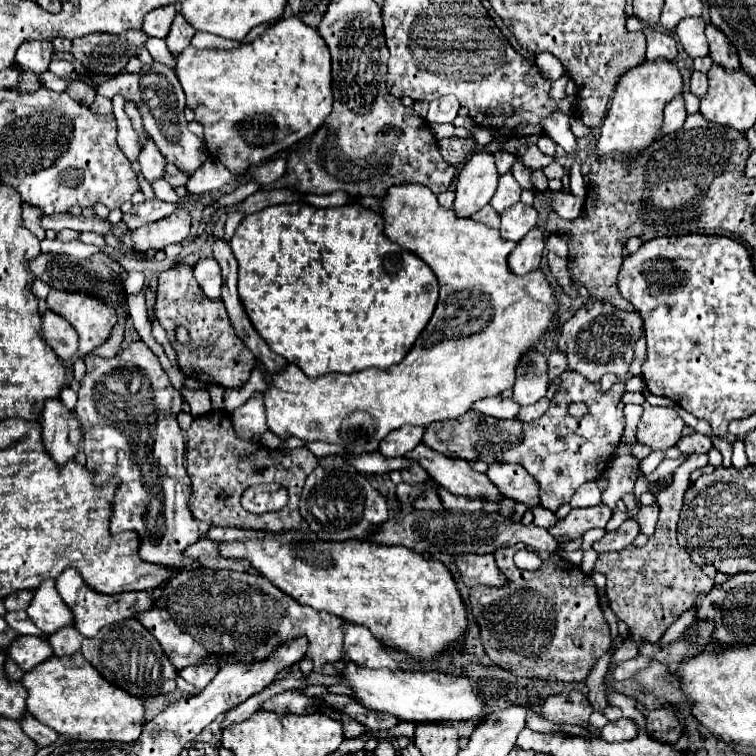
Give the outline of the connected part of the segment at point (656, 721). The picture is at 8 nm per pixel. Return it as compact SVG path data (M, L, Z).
M659 708L659 710L651 710L645 714L645 732L659 742L665 744L675 744L679 740L679 736L683 734L683 728L679 724L677 712L675 710L667 710L667 708Z

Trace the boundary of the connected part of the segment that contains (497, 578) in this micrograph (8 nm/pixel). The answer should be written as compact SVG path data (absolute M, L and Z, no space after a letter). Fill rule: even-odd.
M459 554L455 558L455 566L461 572L461 578L467 588L477 584L483 586L503 586L507 580L503 572L497 568L495 558L491 554Z

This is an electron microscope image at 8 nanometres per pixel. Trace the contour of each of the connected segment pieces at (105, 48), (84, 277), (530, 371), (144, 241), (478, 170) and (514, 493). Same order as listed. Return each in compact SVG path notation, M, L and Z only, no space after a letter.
M143 30L125 32L125 34L91 34L73 42L71 54L81 60L87 70L103 72L115 76L125 70L129 58L137 54L137 48L143 48L147 42Z
M97 252L97 254L93 254L91 258L85 258L85 260L71 260L71 256L39 254L31 262L29 268L31 268L35 278L47 282L51 288L67 290L67 292L85 292L85 294L91 294L95 298L105 298L107 302L111 302L115 306L115 312L119 314L119 322L111 330L111 336L107 338L107 342L103 346L99 346L95 354L101 356L101 358L111 358L111 356L115 356L121 350L123 330L125 330L125 320L129 316L129 308L127 308L127 294L125 292L117 292L117 290L123 290L123 282L127 278L127 270L117 260L113 260L105 252Z
M531 348L531 352L523 356L523 362L519 362L519 368L515 368L515 376L513 398L519 406L541 400L549 388L545 354L541 354L537 348Z
M179 208L163 220L133 230L131 232L133 252L163 250L169 244L183 242L189 236L189 230L191 230L191 216L185 208Z
M475 152L469 162L463 166L455 186L453 210L459 218L469 218L479 212L495 194L497 188L497 168L489 152Z
M491 464L487 478L503 492L505 498L525 504L527 508L539 506L539 484L523 470L521 464Z

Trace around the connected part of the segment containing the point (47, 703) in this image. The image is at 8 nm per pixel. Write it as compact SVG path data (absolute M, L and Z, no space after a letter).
M81 653L51 656L39 668L25 672L21 684L29 692L29 714L69 740L135 742L141 734L145 722L143 702L109 684Z

